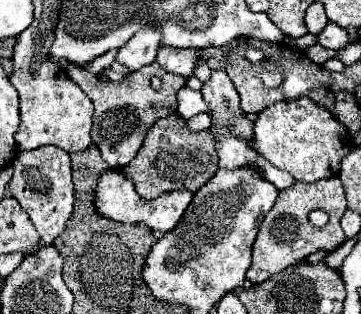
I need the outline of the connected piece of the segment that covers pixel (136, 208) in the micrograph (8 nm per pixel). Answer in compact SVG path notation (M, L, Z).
M107 170L97 178L97 188L95 188L95 210L99 216L115 220L115 222L125 222L125 224L135 224L135 222L143 222L147 224L151 230L159 230L159 232L169 232L175 228L175 224L181 220L185 208L189 206L193 198L191 190L173 190L173 192L165 192L159 198L153 200L143 200L137 192L135 186L131 184L131 180L125 176L125 172L121 170Z

